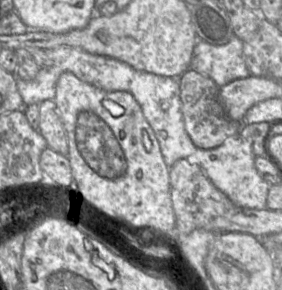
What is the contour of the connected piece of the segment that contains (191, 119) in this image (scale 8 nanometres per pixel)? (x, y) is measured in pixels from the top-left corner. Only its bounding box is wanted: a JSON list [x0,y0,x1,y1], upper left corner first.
[179,69,243,149]

